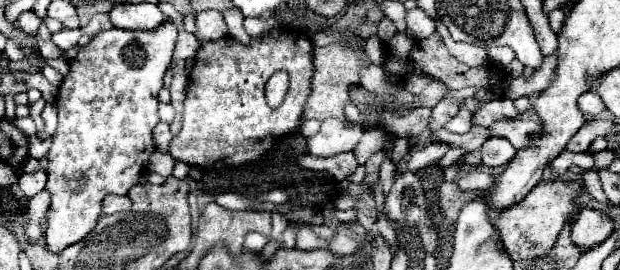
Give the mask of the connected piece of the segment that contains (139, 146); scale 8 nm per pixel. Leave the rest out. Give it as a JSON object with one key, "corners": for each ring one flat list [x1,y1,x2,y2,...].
{"corners":[[166,20,166,24,152,32,112,28,92,36,90,42,80,48,78,56,70,60,70,72,64,76,56,98,58,128,52,136,52,148,46,154,50,160,46,190,50,192,52,202,44,238,46,248,52,254,62,252,66,246,76,244,94,230,94,224,102,216,102,200,106,194,128,194,132,186,140,184,140,176,148,166,148,158,156,150,152,142,152,130,160,122,158,92,172,60,176,36,178,30,172,20]]}

